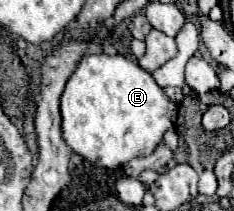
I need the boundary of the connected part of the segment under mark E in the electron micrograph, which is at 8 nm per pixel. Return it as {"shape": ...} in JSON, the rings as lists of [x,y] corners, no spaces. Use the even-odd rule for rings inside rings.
{"shape":[[[101,52],[83,56],[61,94],[61,130],[65,144],[99,168],[119,168],[133,158],[149,156],[159,146],[163,134],[175,124],[175,118],[177,104],[165,96],[149,72],[121,54],[109,56]]]}

